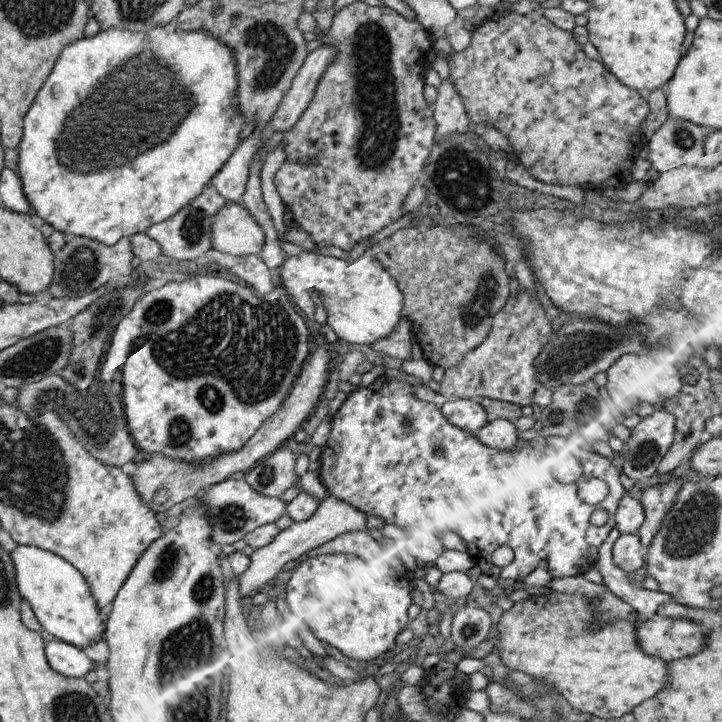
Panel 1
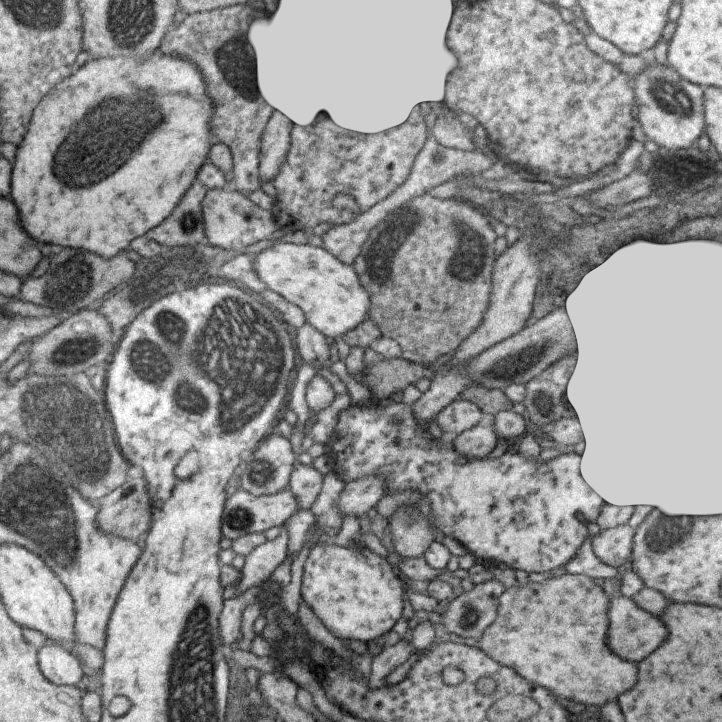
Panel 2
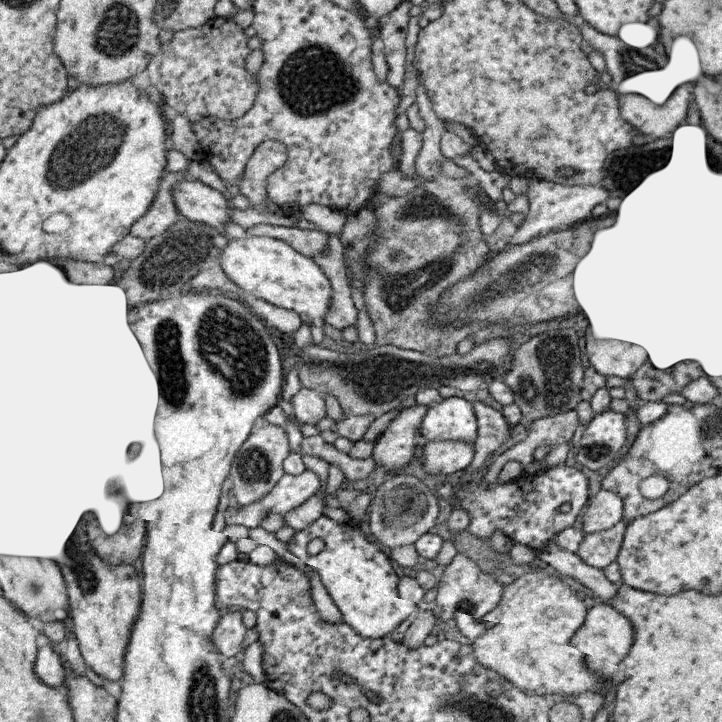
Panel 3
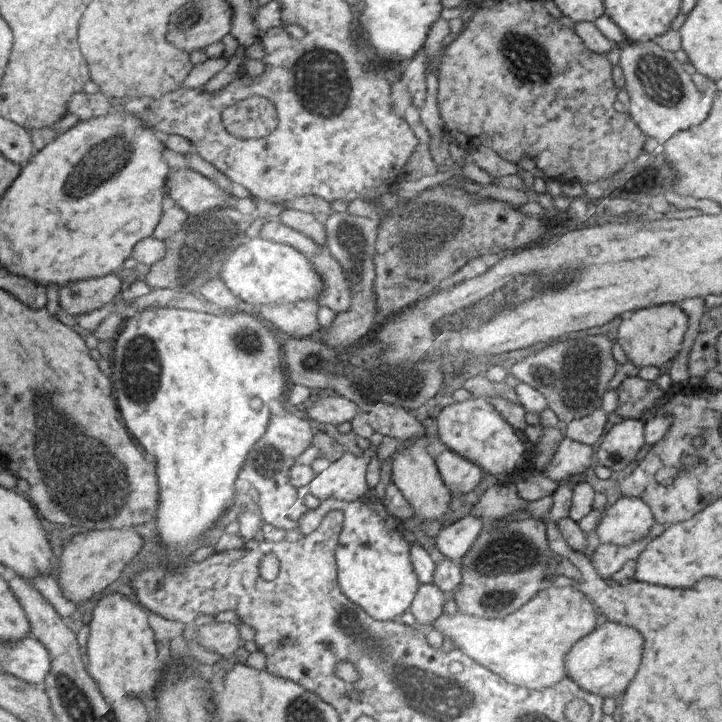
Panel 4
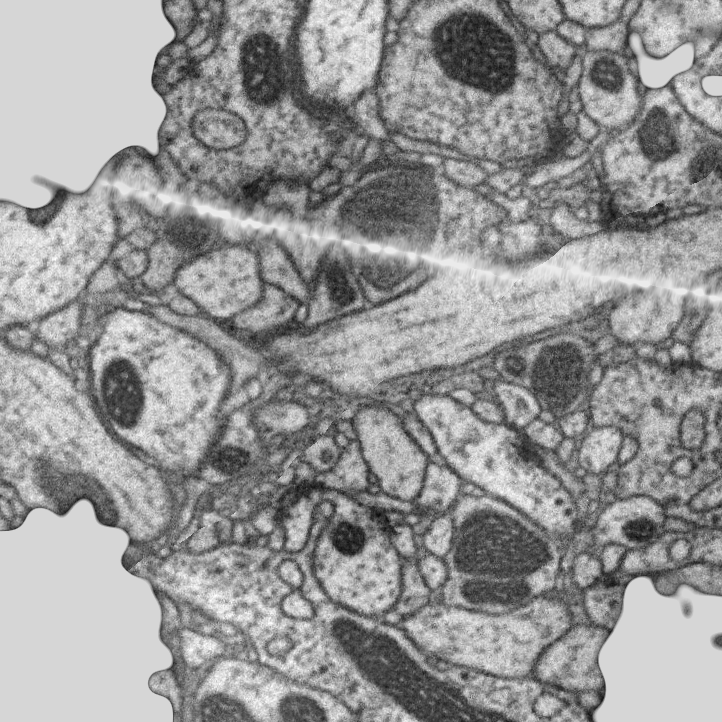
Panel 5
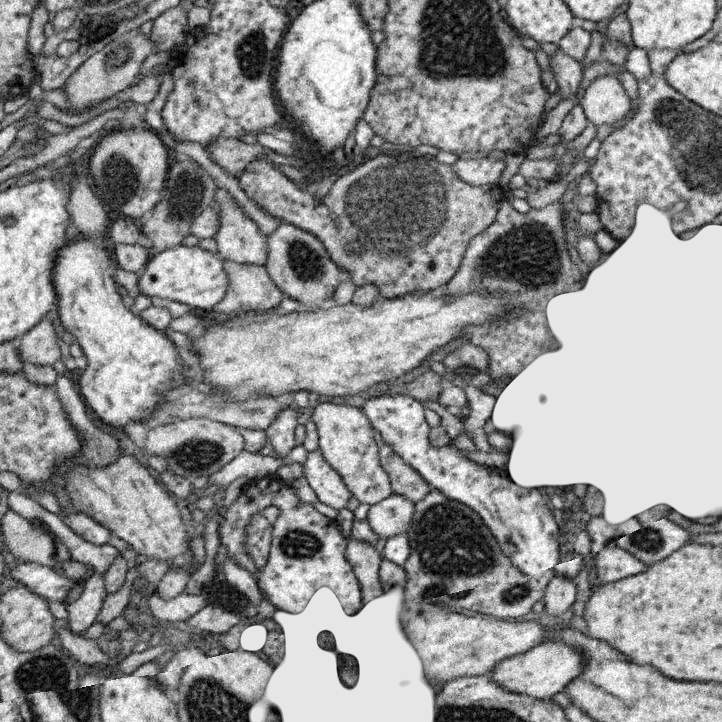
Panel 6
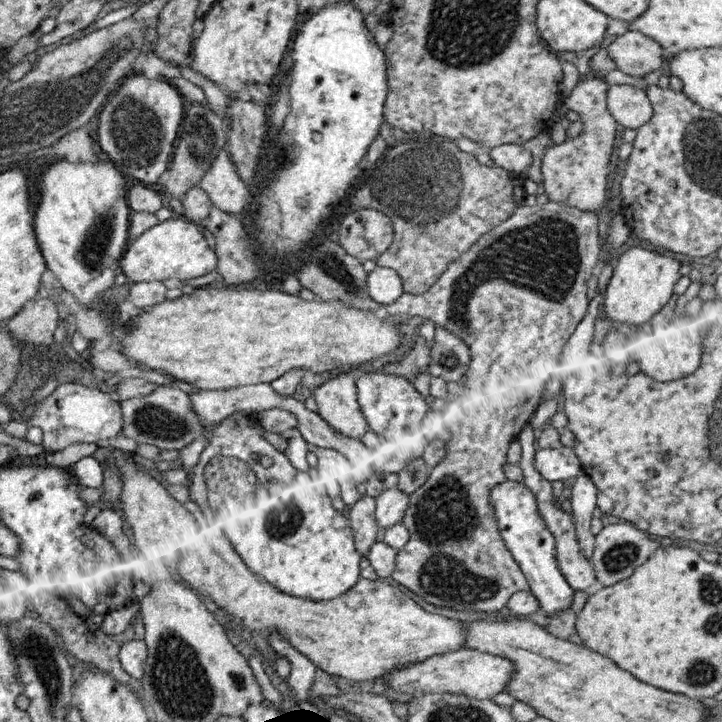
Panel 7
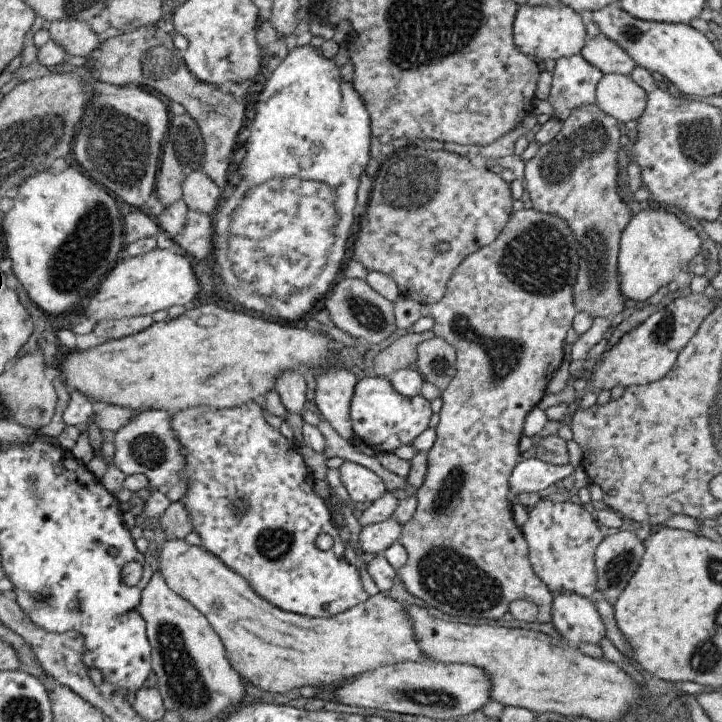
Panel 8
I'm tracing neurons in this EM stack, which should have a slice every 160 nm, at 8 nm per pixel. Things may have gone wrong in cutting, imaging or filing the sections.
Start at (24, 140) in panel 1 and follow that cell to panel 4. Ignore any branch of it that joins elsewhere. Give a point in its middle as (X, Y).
(79, 205)

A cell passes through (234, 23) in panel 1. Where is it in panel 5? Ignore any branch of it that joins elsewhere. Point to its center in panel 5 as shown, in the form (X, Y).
(217, 129)

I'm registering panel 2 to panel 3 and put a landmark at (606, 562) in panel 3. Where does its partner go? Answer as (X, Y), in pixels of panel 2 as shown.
(615, 565)

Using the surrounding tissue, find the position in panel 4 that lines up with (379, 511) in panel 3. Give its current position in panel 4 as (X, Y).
(410, 508)

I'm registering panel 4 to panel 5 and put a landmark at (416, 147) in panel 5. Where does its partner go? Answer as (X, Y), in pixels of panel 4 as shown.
(454, 148)

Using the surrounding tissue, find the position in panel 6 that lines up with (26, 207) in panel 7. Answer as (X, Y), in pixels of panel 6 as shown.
(10, 247)

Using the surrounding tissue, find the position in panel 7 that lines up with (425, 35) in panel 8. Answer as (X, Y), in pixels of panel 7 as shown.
(442, 28)

